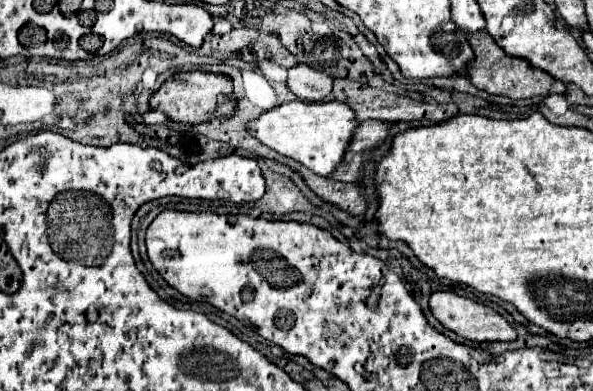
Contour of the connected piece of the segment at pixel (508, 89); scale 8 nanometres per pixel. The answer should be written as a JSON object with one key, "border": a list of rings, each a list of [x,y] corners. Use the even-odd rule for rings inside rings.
{"border":[[[487,31],[481,33],[473,33],[469,35],[469,43],[475,51],[475,61],[473,65],[469,65],[469,79],[477,89],[483,89],[487,93],[495,93],[495,95],[505,95],[511,99],[527,99],[533,95],[551,95],[551,93],[561,93],[565,95],[565,83],[561,83],[559,79],[551,77],[549,73],[545,73],[543,69],[533,67],[527,59],[521,57],[509,57],[495,41],[493,37],[489,37]]]}

